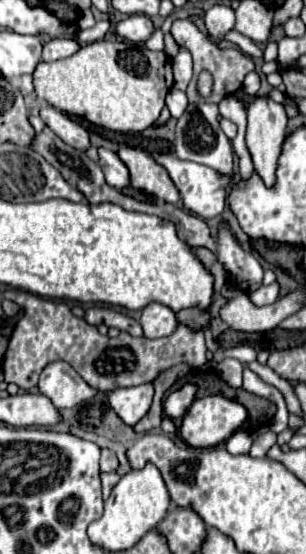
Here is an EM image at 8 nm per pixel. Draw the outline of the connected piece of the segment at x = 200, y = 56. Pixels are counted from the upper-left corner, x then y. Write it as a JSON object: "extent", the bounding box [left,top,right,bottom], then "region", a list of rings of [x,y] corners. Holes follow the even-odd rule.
{"extent":[170,19,254,105],"region":[[[176,19],[176,21],[172,23],[170,33],[172,33],[174,41],[176,41],[180,47],[186,47],[186,49],[192,53],[192,59],[194,59],[194,77],[192,77],[188,89],[186,89],[186,95],[188,95],[188,101],[190,101],[190,103],[208,101],[208,103],[216,103],[216,105],[218,105],[224,97],[228,97],[228,95],[232,95],[236,89],[240,89],[244,77],[246,77],[250,71],[254,71],[254,63],[252,63],[252,59],[250,59],[248,55],[244,55],[244,53],[238,51],[238,49],[220,49],[220,47],[214,45],[208,37],[204,37],[204,33],[202,33],[192,21],[188,21],[188,19]],[[204,69],[210,71],[212,77],[214,77],[214,93],[212,93],[212,97],[208,97],[208,99],[202,99],[202,97],[196,93],[196,79],[198,79],[200,71],[204,71]]]}

